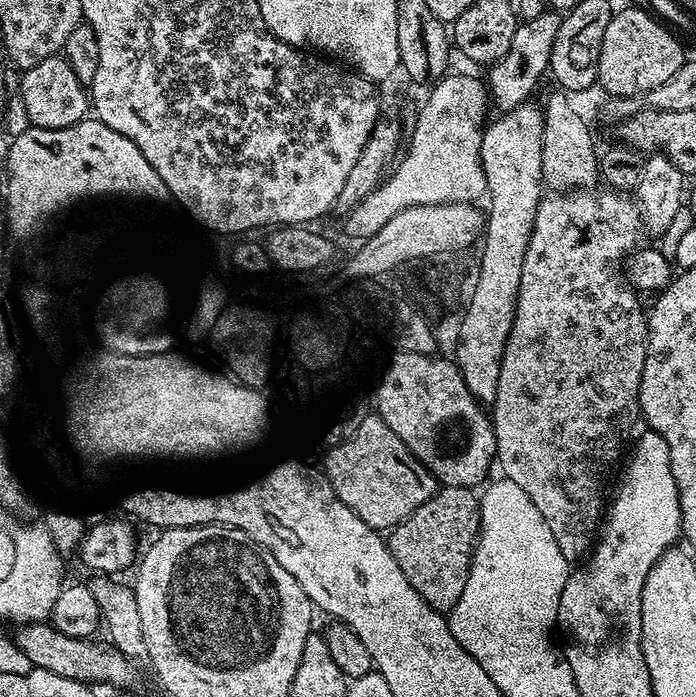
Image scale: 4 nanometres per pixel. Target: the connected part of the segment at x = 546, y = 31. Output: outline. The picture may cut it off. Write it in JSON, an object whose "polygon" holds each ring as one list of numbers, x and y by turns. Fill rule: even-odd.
{"polygon":[[545,10,540,17,526,20,516,25,514,42,510,42,510,50,501,60,487,69,486,87,490,93,493,105,500,107,499,111,505,113,518,105,525,103,528,96,536,88,540,75,549,71,554,50,554,38,558,38,558,26,562,19,561,13,556,10]]}

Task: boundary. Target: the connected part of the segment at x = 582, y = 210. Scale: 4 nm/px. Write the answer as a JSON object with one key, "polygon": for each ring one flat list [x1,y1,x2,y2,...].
{"polygon":[[576,190,571,194,548,194,540,201,538,214,534,218,534,230,530,234,528,249,522,262,520,289,516,299,516,313,510,330,508,344,504,348,504,357,500,367,500,381,496,403,491,405,492,429,496,431,495,463,501,468,503,479,514,482,522,490,526,490,530,502,538,506,542,518,546,518,546,526,554,534,554,542,558,542,558,550,562,550,562,558,570,562,587,557,598,529,602,524,602,513,606,508,604,487,608,484,608,475,620,456,620,447,624,444,624,435,632,428,632,423,640,416,640,383,642,382,642,366,644,350,648,338,648,322,646,308,640,305,641,297,632,284,626,282,623,275,616,273,616,260,623,261,637,247,636,239,642,236,640,209,631,195,623,191]]}

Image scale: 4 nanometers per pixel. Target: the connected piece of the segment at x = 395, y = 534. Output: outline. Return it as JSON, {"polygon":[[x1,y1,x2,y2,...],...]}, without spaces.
{"polygon":[[441,487,414,514,410,514,396,528,387,533,386,543,398,566,402,566,402,574,418,590,418,594,432,608,439,612,449,613,462,598,462,590,466,586,468,571,472,565,472,549,476,547,476,537,480,534,480,498,470,488]]}

